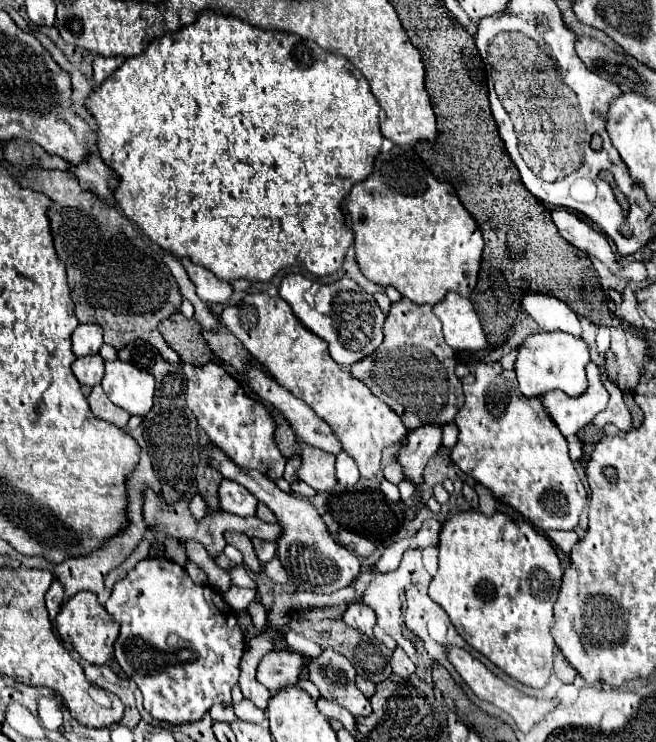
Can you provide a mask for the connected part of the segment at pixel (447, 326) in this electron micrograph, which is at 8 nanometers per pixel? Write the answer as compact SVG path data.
M447 293L447 297L433 307L443 323L443 335L455 351L479 351L487 347L487 337L481 329L479 315L467 297Z

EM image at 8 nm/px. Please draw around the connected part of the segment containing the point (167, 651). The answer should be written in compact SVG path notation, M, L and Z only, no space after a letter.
M149 557L149 559L143 559L137 563L135 569L131 569L121 581L115 583L113 591L111 591L111 597L105 601L105 609L109 611L109 615L121 625L121 633L119 633L119 639L115 641L115 659L119 661L121 669L137 683L137 687L141 689L143 693L143 703L145 703L145 711L157 719L157 721L165 721L165 723L171 723L171 725L181 725L181 723L189 723L189 721L195 721L195 719L201 719L215 703L225 703L229 705L231 703L231 689L239 683L239 661L243 657L243 649L245 649L245 639L243 639L243 633L237 625L237 619L233 615L233 611L229 609L229 605L225 603L223 595L217 593L213 587L209 585L197 585L189 579L189 575L185 573L185 569L165 557Z

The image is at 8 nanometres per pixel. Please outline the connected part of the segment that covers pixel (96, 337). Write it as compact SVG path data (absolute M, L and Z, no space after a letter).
M77 325L71 335L75 357L95 355L103 345L103 329L99 325Z

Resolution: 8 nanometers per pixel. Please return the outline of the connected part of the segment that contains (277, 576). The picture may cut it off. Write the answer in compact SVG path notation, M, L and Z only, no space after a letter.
M273 557L263 569L265 569L265 573L267 573L275 583L281 583L281 585L287 583L287 573L285 573L285 569L283 569L283 565L279 563L277 557Z

